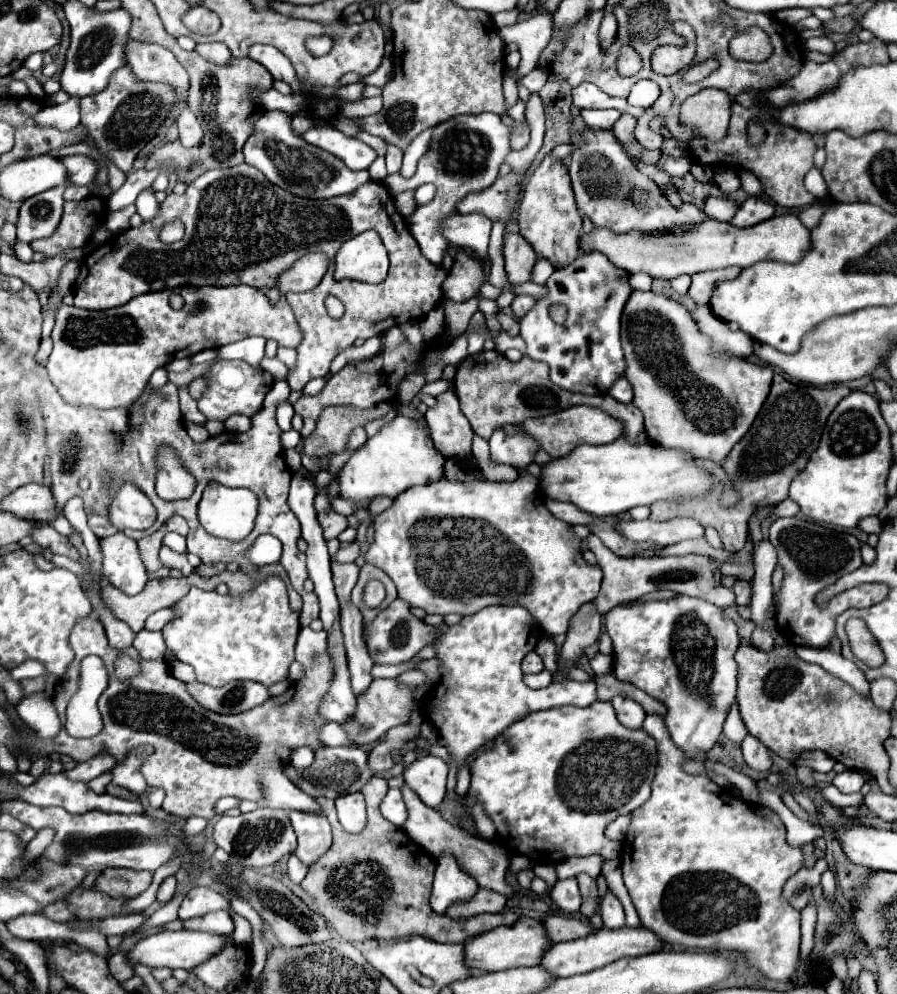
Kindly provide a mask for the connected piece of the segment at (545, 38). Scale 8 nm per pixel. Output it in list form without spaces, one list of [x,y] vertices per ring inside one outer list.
[[[539,12],[539,14],[533,14],[525,22],[517,22],[513,26],[507,26],[507,28],[499,30],[499,36],[501,36],[503,42],[519,44],[521,62],[519,62],[517,68],[509,68],[509,76],[515,82],[519,78],[527,76],[537,66],[539,54],[551,38],[551,26],[553,26],[551,14]]]

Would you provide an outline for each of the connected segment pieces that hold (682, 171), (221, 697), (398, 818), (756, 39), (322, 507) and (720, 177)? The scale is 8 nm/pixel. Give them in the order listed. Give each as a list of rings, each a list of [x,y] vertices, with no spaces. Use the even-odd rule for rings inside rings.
[[[661,156],[659,158],[659,168],[665,170],[667,174],[673,177],[682,177],[689,172],[692,161],[687,158],[669,158],[669,156]]]
[[[251,680],[229,682],[223,688],[189,682],[187,692],[203,708],[217,712],[217,714],[241,714],[243,710],[251,710],[269,698],[267,688],[263,684],[251,682]]]
[[[391,788],[387,792],[387,796],[381,802],[381,814],[395,826],[401,826],[407,820],[407,810],[405,810],[405,804],[401,798],[401,790]]]
[[[749,26],[729,40],[729,54],[737,60],[763,62],[773,54],[773,44],[765,30],[759,26]]]
[[[319,492],[315,496],[315,510],[317,510],[319,524],[323,528],[325,540],[337,538],[347,528],[347,518],[345,516],[339,516],[339,514],[335,514],[331,510],[331,500],[327,498],[327,492]]]
[[[727,170],[725,172],[714,171],[717,186],[723,190],[723,194],[733,194],[741,188],[741,180],[735,176],[735,172]]]

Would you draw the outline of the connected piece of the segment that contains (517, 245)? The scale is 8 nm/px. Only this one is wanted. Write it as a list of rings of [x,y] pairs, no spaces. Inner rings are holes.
[[[505,232],[503,258],[505,258],[505,272],[509,282],[521,284],[531,278],[531,270],[535,266],[537,254],[519,232]]]

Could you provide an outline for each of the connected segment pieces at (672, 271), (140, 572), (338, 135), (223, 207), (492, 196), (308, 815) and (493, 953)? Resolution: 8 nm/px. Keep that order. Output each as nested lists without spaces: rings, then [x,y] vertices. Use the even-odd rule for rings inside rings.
[[[795,214],[773,216],[759,222],[753,228],[735,228],[727,222],[707,220],[699,226],[673,226],[663,234],[643,234],[639,230],[627,234],[615,234],[607,228],[593,228],[591,234],[581,234],[581,252],[603,252],[615,266],[627,270],[629,274],[645,272],[651,278],[671,280],[681,274],[695,274],[705,270],[719,270],[729,266],[749,268],[757,262],[773,260],[795,264],[801,262],[807,250],[811,250],[811,230]]]
[[[125,534],[99,540],[103,554],[103,576],[125,594],[137,594],[149,580],[147,568],[143,566],[137,542]]]
[[[325,126],[325,128],[311,128],[309,132],[303,134],[303,138],[321,148],[321,150],[327,150],[329,154],[337,156],[339,160],[345,162],[347,168],[351,170],[367,170],[371,166],[371,162],[375,160],[377,152],[363,144],[361,140],[355,140],[355,138],[349,138],[345,136],[343,132],[339,132],[337,128],[333,126]]]
[[[239,164],[225,170],[209,170],[203,176],[199,176],[195,182],[187,186],[187,190],[177,196],[169,194],[165,202],[161,204],[159,216],[153,220],[143,222],[139,228],[129,228],[121,232],[119,236],[111,238],[111,242],[105,242],[103,246],[97,246],[91,254],[87,254],[85,262],[81,262],[81,274],[75,282],[75,306],[85,310],[107,310],[127,304],[131,298],[147,292],[157,292],[163,288],[177,288],[177,286],[233,286],[233,284],[247,284],[253,288],[265,288],[265,294],[271,298],[271,304],[277,300],[277,288],[275,278],[281,270],[289,268],[297,258],[309,252],[325,252],[331,260],[335,258],[341,244],[361,232],[375,230],[387,252],[389,252],[389,274],[381,284],[367,284],[367,282],[337,282],[333,278],[335,264],[329,266],[327,274],[323,276],[321,284],[305,294],[289,294],[289,306],[295,314],[295,320],[299,322],[299,330],[303,330],[303,338],[299,342],[297,350],[297,364],[287,374],[287,384],[291,390],[303,390],[303,386],[319,376],[329,374],[331,360],[343,352],[345,348],[353,346],[357,338],[371,338],[381,336],[391,326],[397,326],[405,320],[421,320],[431,308],[438,306],[443,299],[442,284],[448,275],[448,271],[442,265],[431,264],[421,254],[415,238],[409,234],[405,220],[401,214],[397,214],[395,204],[387,188],[379,182],[365,182],[359,186],[353,194],[337,196],[331,200],[309,200],[293,196],[291,192],[267,182],[259,170],[255,170],[249,164]],[[179,218],[185,224],[185,238],[175,244],[163,244],[159,240],[159,230],[167,220]],[[333,294],[339,300],[343,300],[345,314],[341,318],[331,318],[325,308],[325,298]]]
[[[507,174],[505,178],[497,178],[487,190],[467,194],[467,198],[457,202],[457,210],[463,212],[463,214],[483,212],[489,220],[505,220],[505,222],[509,222],[509,218],[513,214],[513,206],[507,202],[505,190],[511,184],[519,186],[521,180],[523,180],[523,176],[515,176],[515,174]]]
[[[289,812],[291,824],[297,834],[295,856],[305,864],[313,864],[331,846],[331,828],[323,812]]]
[[[519,918],[513,926],[499,926],[495,930],[489,930],[487,934],[479,934],[479,938],[471,938],[465,942],[465,966],[475,972],[497,972],[497,970],[509,970],[519,966],[537,966],[543,952],[553,942],[545,936],[543,926],[533,918]]]

